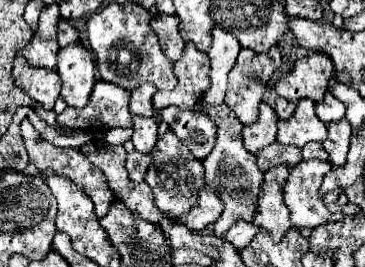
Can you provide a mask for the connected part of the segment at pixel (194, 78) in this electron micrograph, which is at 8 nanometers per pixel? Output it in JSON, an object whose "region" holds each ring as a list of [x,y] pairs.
{"region":[[[186,44],[182,58],[174,64],[178,86],[172,92],[156,92],[152,98],[153,107],[162,110],[166,106],[178,106],[192,110],[198,98],[204,94],[200,80],[206,78],[206,90],[210,88],[210,60],[194,44]]]}

